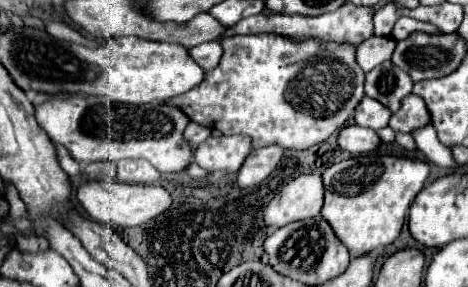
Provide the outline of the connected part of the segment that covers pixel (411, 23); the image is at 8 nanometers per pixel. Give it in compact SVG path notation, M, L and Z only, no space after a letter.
M399 17L399 21L395 23L395 29L391 31L391 37L395 41L409 37L413 31L423 31L423 33L431 33L431 35L443 35L443 31L435 29L435 25L427 25L423 21L415 21L413 17Z

